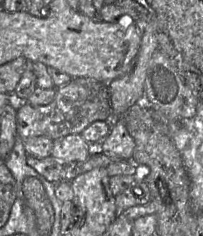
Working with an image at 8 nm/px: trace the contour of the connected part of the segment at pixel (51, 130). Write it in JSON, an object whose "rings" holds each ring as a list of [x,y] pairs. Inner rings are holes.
{"rings":[[[74,78],[58,87],[54,100],[44,106],[32,106],[27,102],[18,105],[16,129],[22,140],[30,137],[46,137],[52,141],[68,135],[78,135],[96,121],[111,119],[109,83],[92,78]]]}

